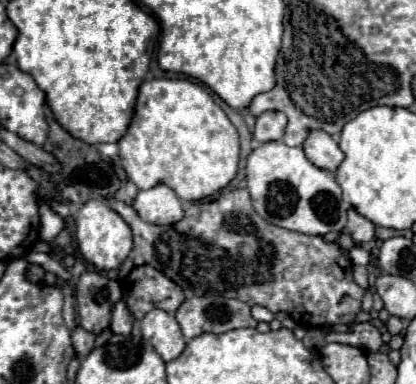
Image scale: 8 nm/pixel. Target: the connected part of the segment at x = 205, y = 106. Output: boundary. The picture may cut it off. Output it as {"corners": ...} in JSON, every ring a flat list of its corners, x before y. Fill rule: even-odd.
{"corners":[[190,79,145,80,139,86,133,120,117,144,121,166,139,190,165,184,179,198,195,202,217,194,237,174,237,130,213,96]]}

